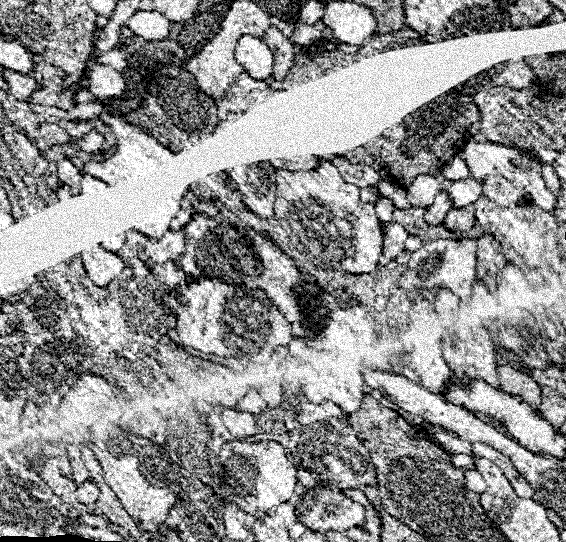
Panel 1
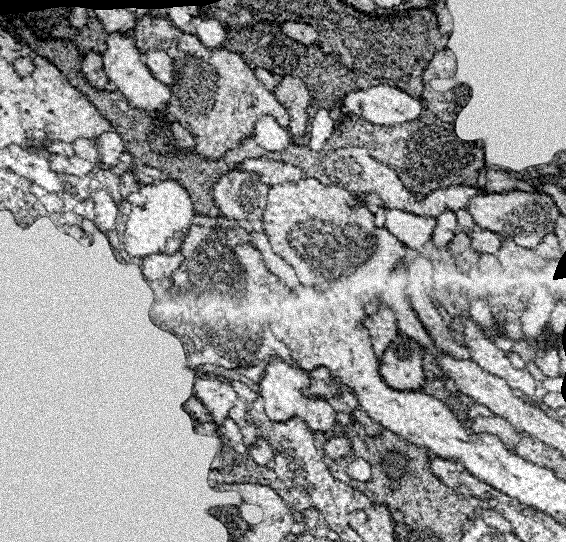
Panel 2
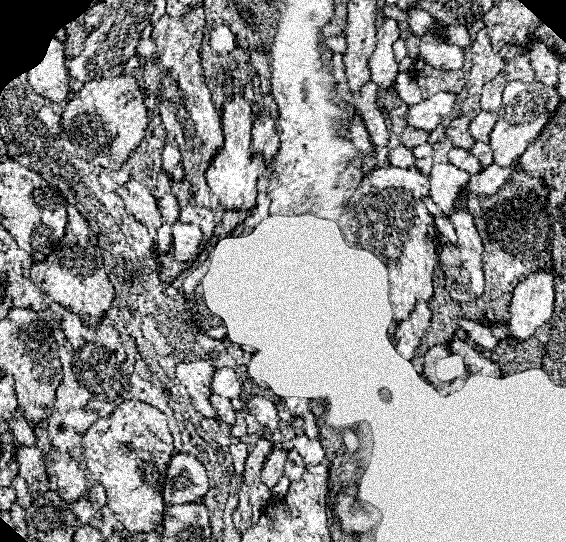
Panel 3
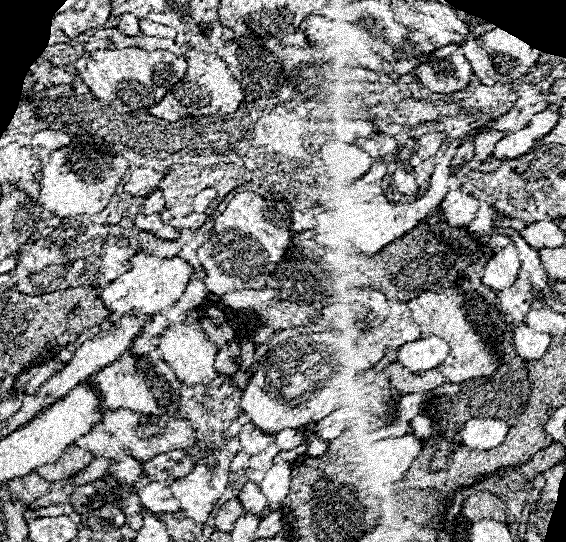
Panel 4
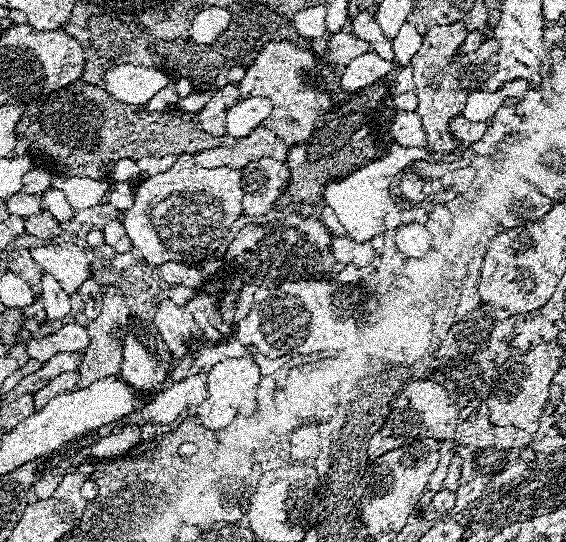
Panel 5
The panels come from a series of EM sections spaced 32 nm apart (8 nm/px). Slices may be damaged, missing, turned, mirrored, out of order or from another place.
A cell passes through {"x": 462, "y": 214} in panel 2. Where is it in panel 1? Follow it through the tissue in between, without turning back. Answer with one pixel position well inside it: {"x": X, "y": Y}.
{"x": 454, "y": 169}

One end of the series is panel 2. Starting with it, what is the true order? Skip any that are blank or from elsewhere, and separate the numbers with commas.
2, 3, 5, 4, 1

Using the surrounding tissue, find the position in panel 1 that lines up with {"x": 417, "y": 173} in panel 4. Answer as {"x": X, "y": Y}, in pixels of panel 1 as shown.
{"x": 81, "y": 132}

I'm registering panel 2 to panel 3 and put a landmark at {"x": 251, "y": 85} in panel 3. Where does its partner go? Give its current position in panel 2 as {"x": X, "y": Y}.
{"x": 352, "y": 424}

